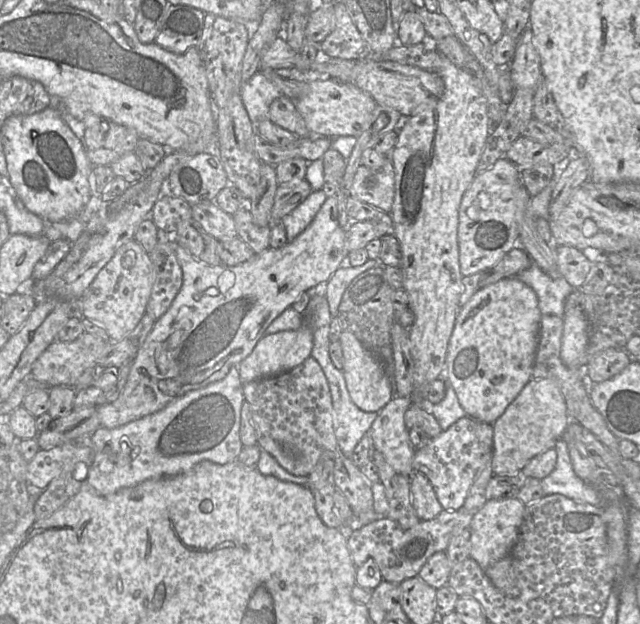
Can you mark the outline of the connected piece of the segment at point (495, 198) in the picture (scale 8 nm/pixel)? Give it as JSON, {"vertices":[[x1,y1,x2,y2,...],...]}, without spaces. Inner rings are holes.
{"vertices":[[498,159,492,167,478,173,465,191,458,215,459,264,463,277,491,269,518,244,524,219,525,202,520,196,519,169,508,159]]}

